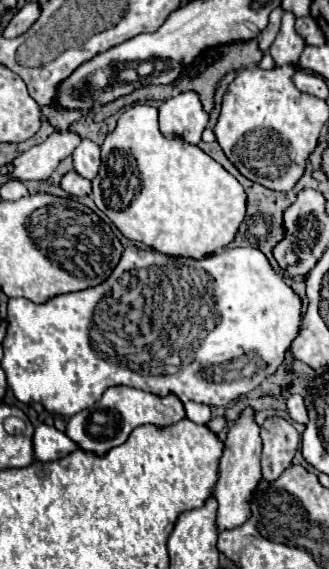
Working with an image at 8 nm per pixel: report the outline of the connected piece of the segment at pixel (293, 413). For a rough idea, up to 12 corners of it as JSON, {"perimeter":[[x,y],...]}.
{"perimeter":[[290,395],[288,415],[292,421],[308,423],[302,395]]}

